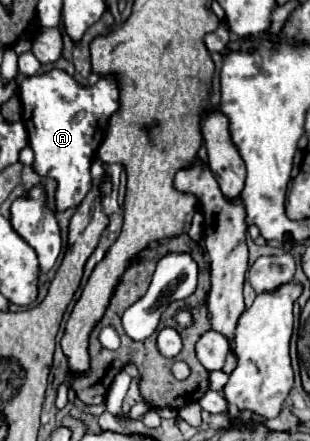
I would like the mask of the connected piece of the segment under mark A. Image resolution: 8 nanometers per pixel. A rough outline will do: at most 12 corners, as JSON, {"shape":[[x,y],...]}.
{"shape":[[51,70],[19,86],[55,212],[93,188],[115,88]]}

